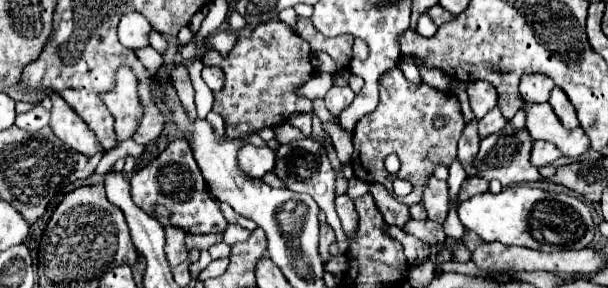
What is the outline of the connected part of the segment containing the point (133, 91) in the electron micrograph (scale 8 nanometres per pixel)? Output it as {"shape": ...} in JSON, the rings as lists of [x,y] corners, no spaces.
{"shape":[[[128,66],[120,67],[116,72],[115,87],[102,93],[102,101],[106,103],[106,107],[110,109],[110,113],[114,115],[117,144],[130,139],[138,123],[142,121],[144,115],[144,107],[140,103],[137,94],[137,80]]]}

